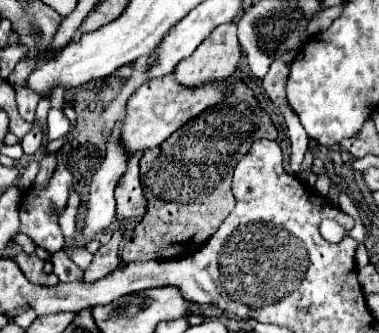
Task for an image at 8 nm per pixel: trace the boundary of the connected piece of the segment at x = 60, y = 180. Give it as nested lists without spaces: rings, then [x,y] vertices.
[[[56,167],[50,183],[44,189],[28,189],[24,195],[24,201],[20,201],[20,229],[18,233],[28,235],[36,245],[46,249],[48,253],[56,253],[64,247],[64,237],[58,227],[58,217],[52,217],[52,205],[58,209],[64,209],[68,203],[68,187],[72,185],[72,173],[64,167]]]

